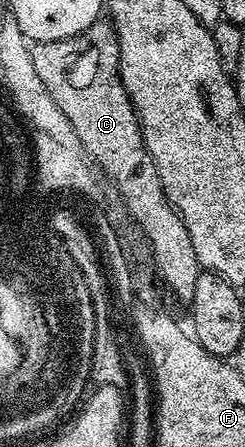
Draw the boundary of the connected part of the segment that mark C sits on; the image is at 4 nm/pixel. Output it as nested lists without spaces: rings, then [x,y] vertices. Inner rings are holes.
[[[98,21],[92,23],[87,30],[75,37],[67,37],[50,43],[38,43],[32,48],[31,62],[37,79],[46,86],[47,93],[54,99],[55,105],[66,114],[71,121],[73,134],[79,140],[80,146],[88,151],[96,166],[103,172],[104,178],[117,186],[125,207],[131,218],[137,222],[139,230],[145,234],[144,242],[147,251],[153,259],[153,267],[157,275],[185,302],[192,304],[195,293],[195,281],[203,273],[199,257],[195,257],[195,244],[191,241],[191,233],[187,233],[187,225],[183,225],[183,217],[169,203],[163,185],[159,181],[159,173],[155,169],[155,161],[145,144],[141,132],[141,122],[137,120],[137,111],[121,80],[121,50],[117,40],[117,31],[112,22]]]

